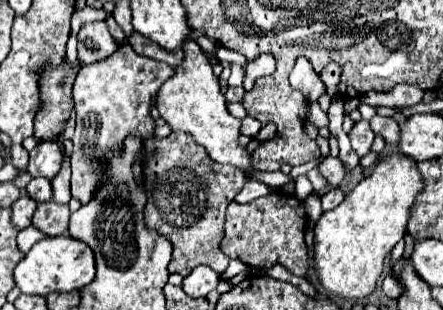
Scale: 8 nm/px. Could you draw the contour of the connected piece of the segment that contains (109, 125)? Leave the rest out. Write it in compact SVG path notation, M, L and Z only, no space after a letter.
M126 43L120 49L116 49L116 53L112 53L108 59L96 61L92 65L84 65L80 69L76 83L74 83L76 135L72 139L74 141L74 153L72 153L70 163L72 163L72 197L78 199L82 205L90 201L92 189L96 189L96 185L100 185L100 177L102 177L102 169L104 169L102 157L106 153L120 149L126 135L140 135L142 139L148 137L138 127L152 127L152 123L154 123L154 119L150 117L152 99L158 93L158 89L162 87L162 83L166 79L170 79L172 75L174 75L174 67L170 67L162 61L154 61L150 57L142 57L142 55L134 53L134 49Z

